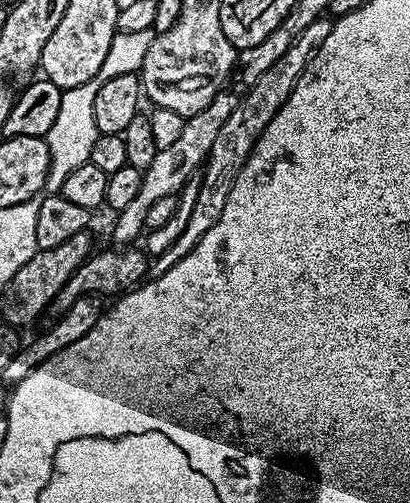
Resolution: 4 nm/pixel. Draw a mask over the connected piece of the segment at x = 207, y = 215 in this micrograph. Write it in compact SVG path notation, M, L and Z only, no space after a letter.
M328 16L314 20L314 24L310 24L310 28L306 28L302 36L298 36L298 40L290 44L290 49L279 60L274 60L274 64L270 64L270 68L266 68L266 72L262 72L262 76L258 76L258 80L245 89L248 91L243 91L238 108L230 112L226 124L222 124L218 131L214 148L210 148L208 161L199 175L198 201L194 204L194 212L190 212L190 220L186 220L186 229L182 231L182 236L178 236L178 240L174 240L174 244L170 244L170 248L166 248L166 252L155 255L149 261L149 279L155 280L158 276L170 272L170 268L174 268L174 264L178 264L178 260L189 254L198 244L198 240L202 240L202 236L206 236L206 232L210 232L210 228L218 224L218 216L222 216L222 208L226 208L230 188L234 188L234 180L238 180L238 172L242 172L254 144L262 136L266 124L270 124L282 104L286 104L290 92L294 92L294 84L298 84L302 72L308 67L308 61L320 47L320 41L330 36L333 25L333 19Z

